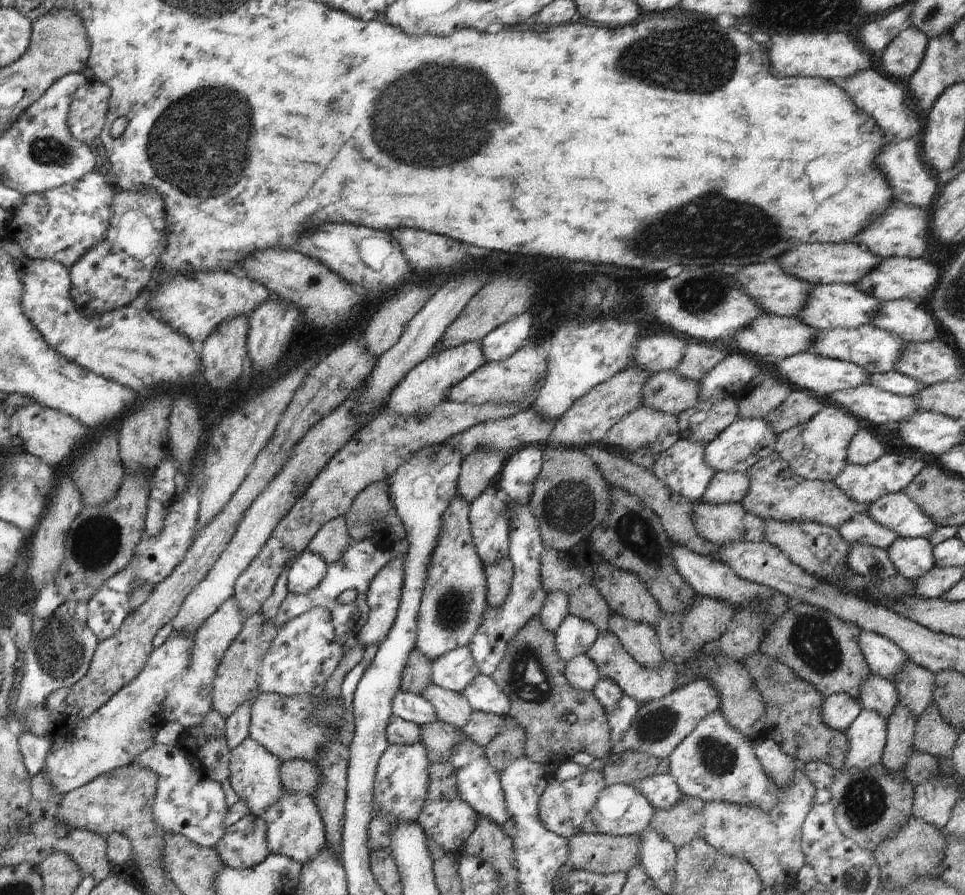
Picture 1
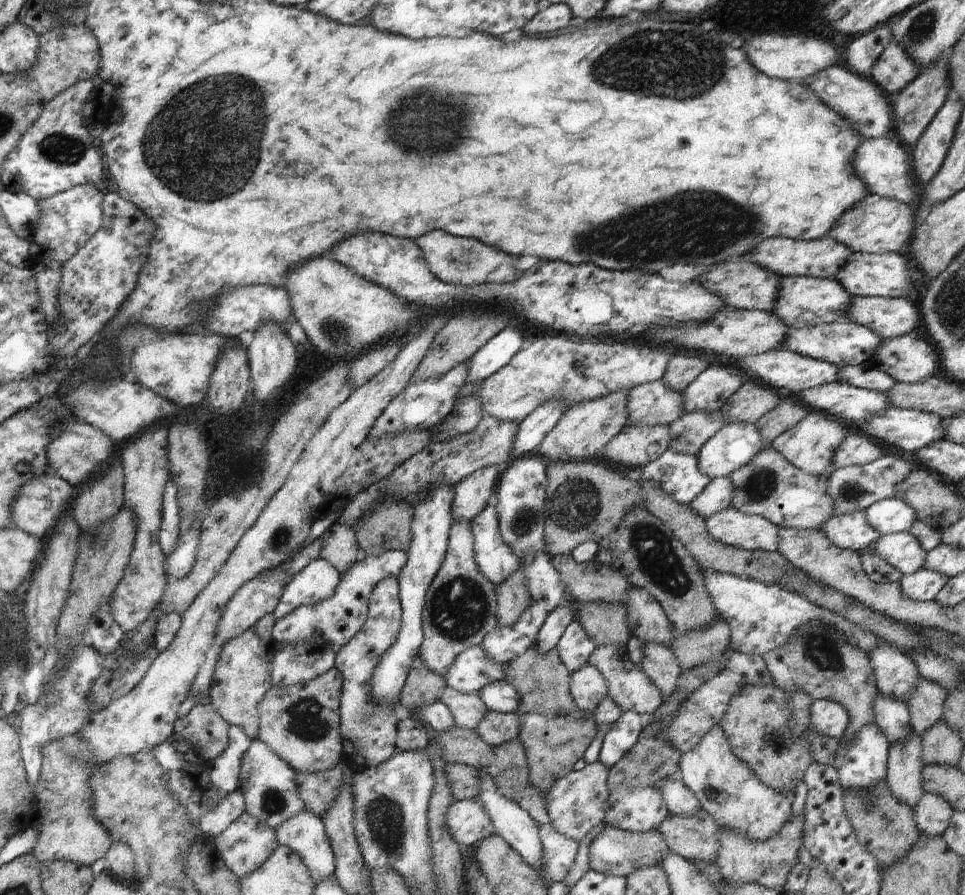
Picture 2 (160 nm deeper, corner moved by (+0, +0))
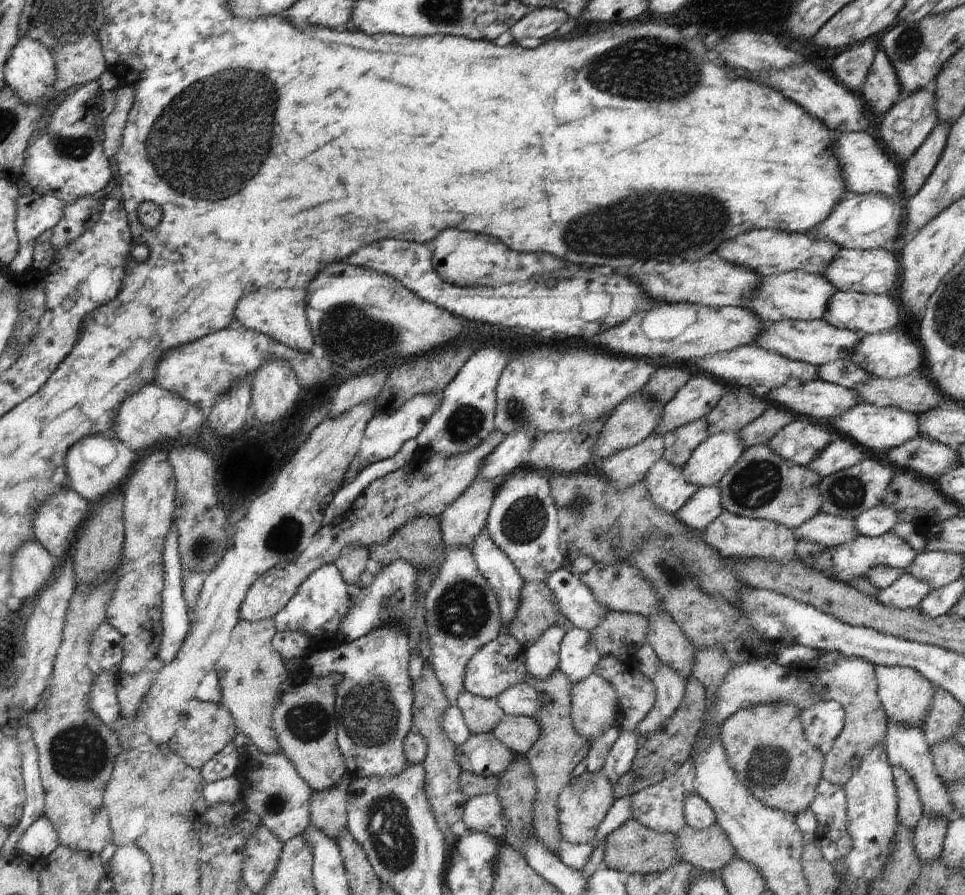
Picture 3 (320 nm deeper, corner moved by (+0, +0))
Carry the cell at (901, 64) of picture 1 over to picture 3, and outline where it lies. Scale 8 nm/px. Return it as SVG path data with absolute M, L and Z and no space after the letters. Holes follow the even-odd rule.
M882 48L876 51L866 80L861 86L860 97L876 118L881 118L903 97L896 71Z

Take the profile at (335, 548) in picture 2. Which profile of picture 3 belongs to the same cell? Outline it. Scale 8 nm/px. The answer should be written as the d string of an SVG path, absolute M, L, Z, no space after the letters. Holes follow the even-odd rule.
M348 547L335 560L346 584L361 585L368 578L366 560L370 558L368 547Z

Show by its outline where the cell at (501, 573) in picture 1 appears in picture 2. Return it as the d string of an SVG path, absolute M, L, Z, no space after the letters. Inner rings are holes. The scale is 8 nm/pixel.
M514 570L512 576L504 578L502 584L494 586L496 592L496 618L502 626L512 626L530 604L526 590L526 578L521 570Z

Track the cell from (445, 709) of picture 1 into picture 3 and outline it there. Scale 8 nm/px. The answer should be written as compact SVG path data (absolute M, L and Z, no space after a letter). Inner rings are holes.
M464 690L457 698L456 707L462 712L471 733L490 733L505 714L496 699L479 697Z

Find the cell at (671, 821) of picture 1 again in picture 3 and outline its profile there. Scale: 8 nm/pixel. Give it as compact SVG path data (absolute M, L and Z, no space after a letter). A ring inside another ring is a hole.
M718 823L701 831L686 825L676 834L675 845L683 862L704 872L720 874L736 856L734 847Z

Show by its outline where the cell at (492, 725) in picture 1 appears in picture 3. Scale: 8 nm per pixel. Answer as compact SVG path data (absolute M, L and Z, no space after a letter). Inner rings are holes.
M504 715L492 733L518 756L525 756L539 739L541 730L534 717Z

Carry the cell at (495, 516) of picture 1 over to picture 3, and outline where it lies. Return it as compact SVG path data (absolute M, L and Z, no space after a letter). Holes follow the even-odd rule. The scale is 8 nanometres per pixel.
M485 527L476 537L471 552L482 576L498 597L501 632L508 633L506 630L515 619L519 607L524 583L522 577L509 556L494 544Z

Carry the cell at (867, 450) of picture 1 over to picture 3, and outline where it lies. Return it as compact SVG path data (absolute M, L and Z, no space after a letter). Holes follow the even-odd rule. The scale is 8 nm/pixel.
M848 437L835 438L806 468L822 478L830 476L868 457L862 447Z

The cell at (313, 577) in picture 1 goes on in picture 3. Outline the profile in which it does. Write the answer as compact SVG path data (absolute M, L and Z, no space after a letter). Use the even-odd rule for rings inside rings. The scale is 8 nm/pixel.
M332 565L318 567L304 582L298 587L290 602L282 607L274 616L273 621L277 631L286 632L299 631L305 633L312 640L332 640L339 635L341 620L351 609L351 596L348 595L348 588L340 571Z

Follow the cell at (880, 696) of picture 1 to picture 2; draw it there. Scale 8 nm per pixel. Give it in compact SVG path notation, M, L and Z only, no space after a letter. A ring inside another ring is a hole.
M878 692L872 704L875 724L886 734L889 745L902 742L910 736L910 714L907 705L894 696L887 697Z

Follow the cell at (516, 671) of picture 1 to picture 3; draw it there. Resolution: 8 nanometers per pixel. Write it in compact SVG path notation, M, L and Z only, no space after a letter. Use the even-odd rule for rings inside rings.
M559 670L554 671L548 679L538 680L526 673L523 681L539 690L545 696L543 707L534 717L540 725L540 736L535 745L525 754L535 780L536 798L533 806L533 836L555 854L559 841L563 840L557 819L557 800L562 789L571 779L571 774L578 763L583 762L589 753L590 741L574 730L571 721L571 690L570 679Z

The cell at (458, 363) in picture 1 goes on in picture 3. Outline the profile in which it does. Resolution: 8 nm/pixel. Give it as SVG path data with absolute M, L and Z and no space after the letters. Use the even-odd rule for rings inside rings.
M437 393L436 395L416 395L408 400L408 402L405 402L397 411L374 415L366 425L358 452L350 463L349 469L346 471L344 486L354 481L363 470L362 467L368 467L370 464L374 464L374 462L394 456L402 448L402 444L406 440L416 438L434 414L440 401L441 393Z

